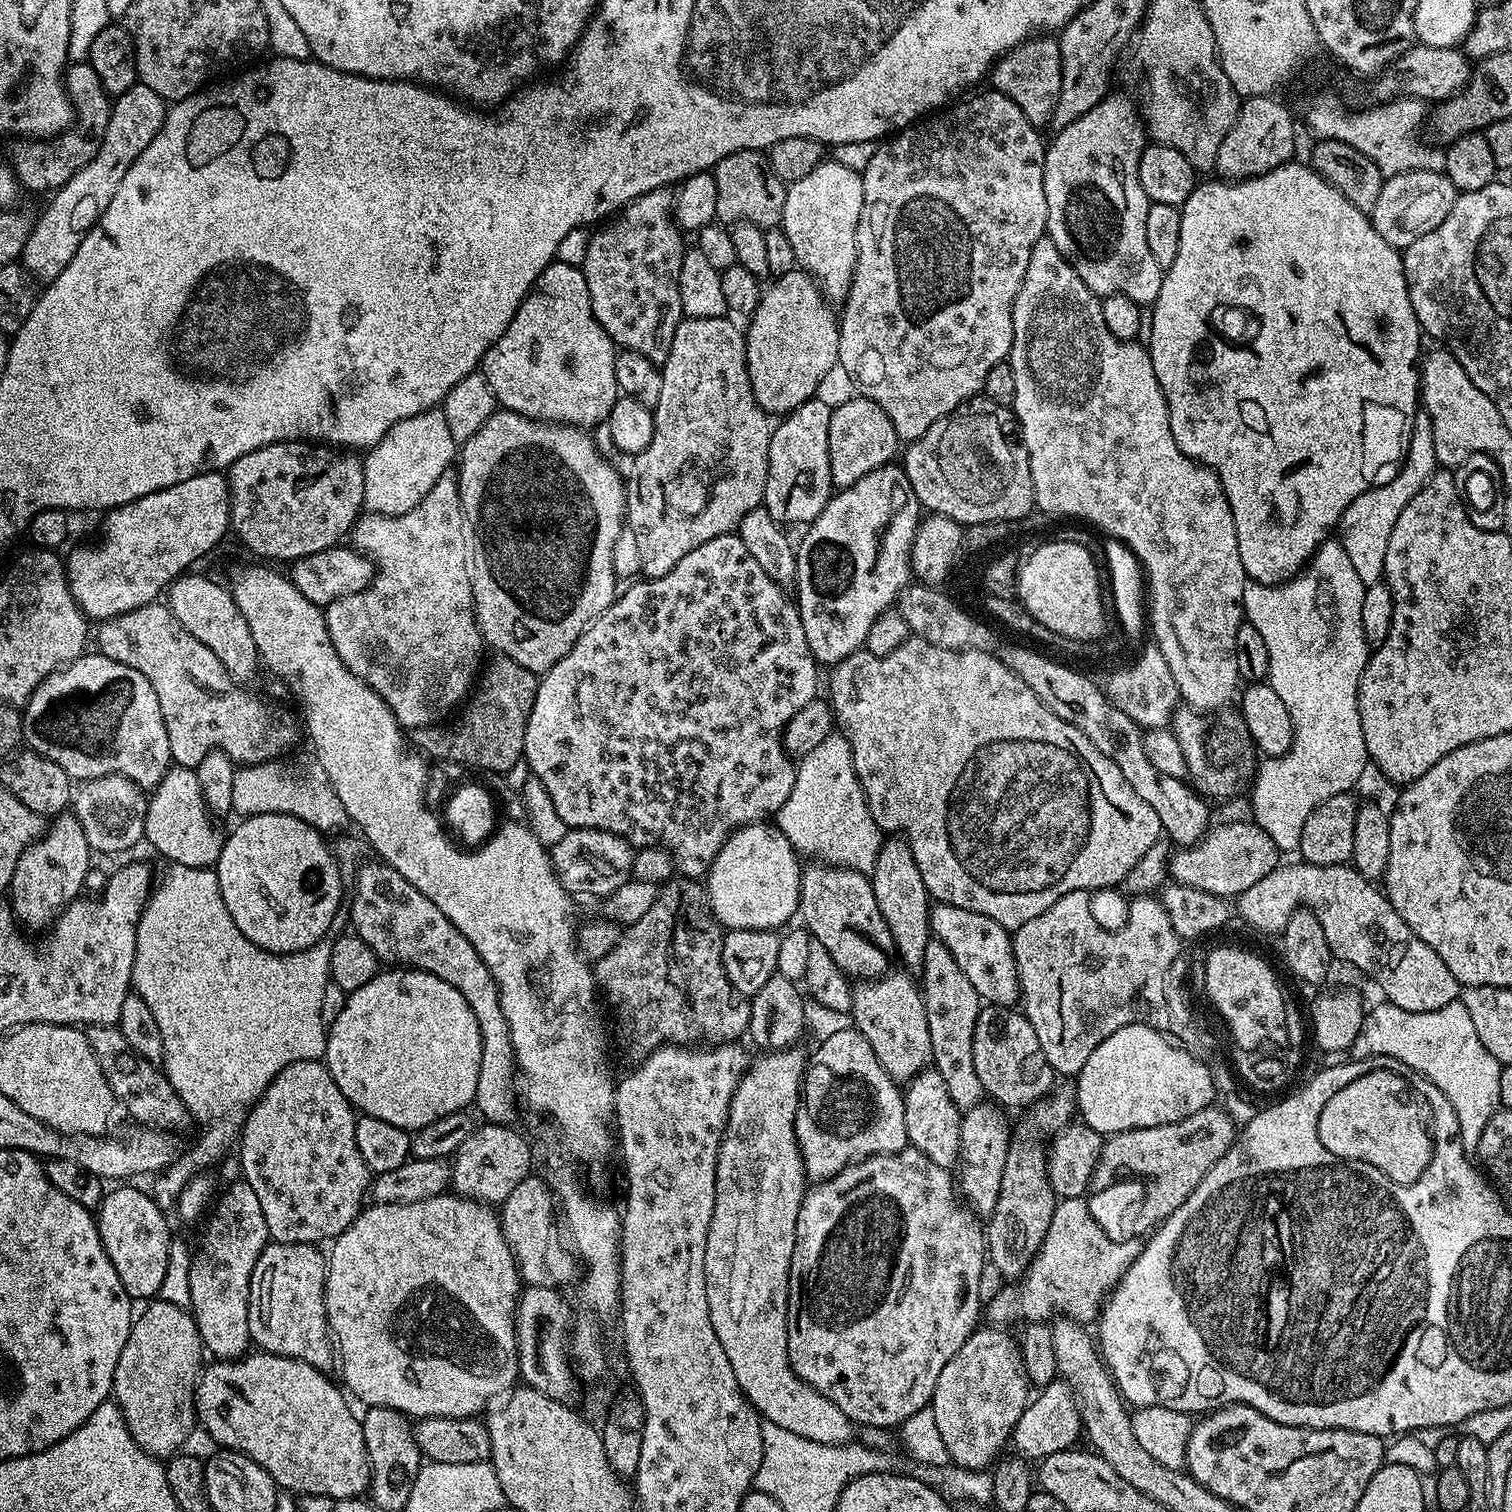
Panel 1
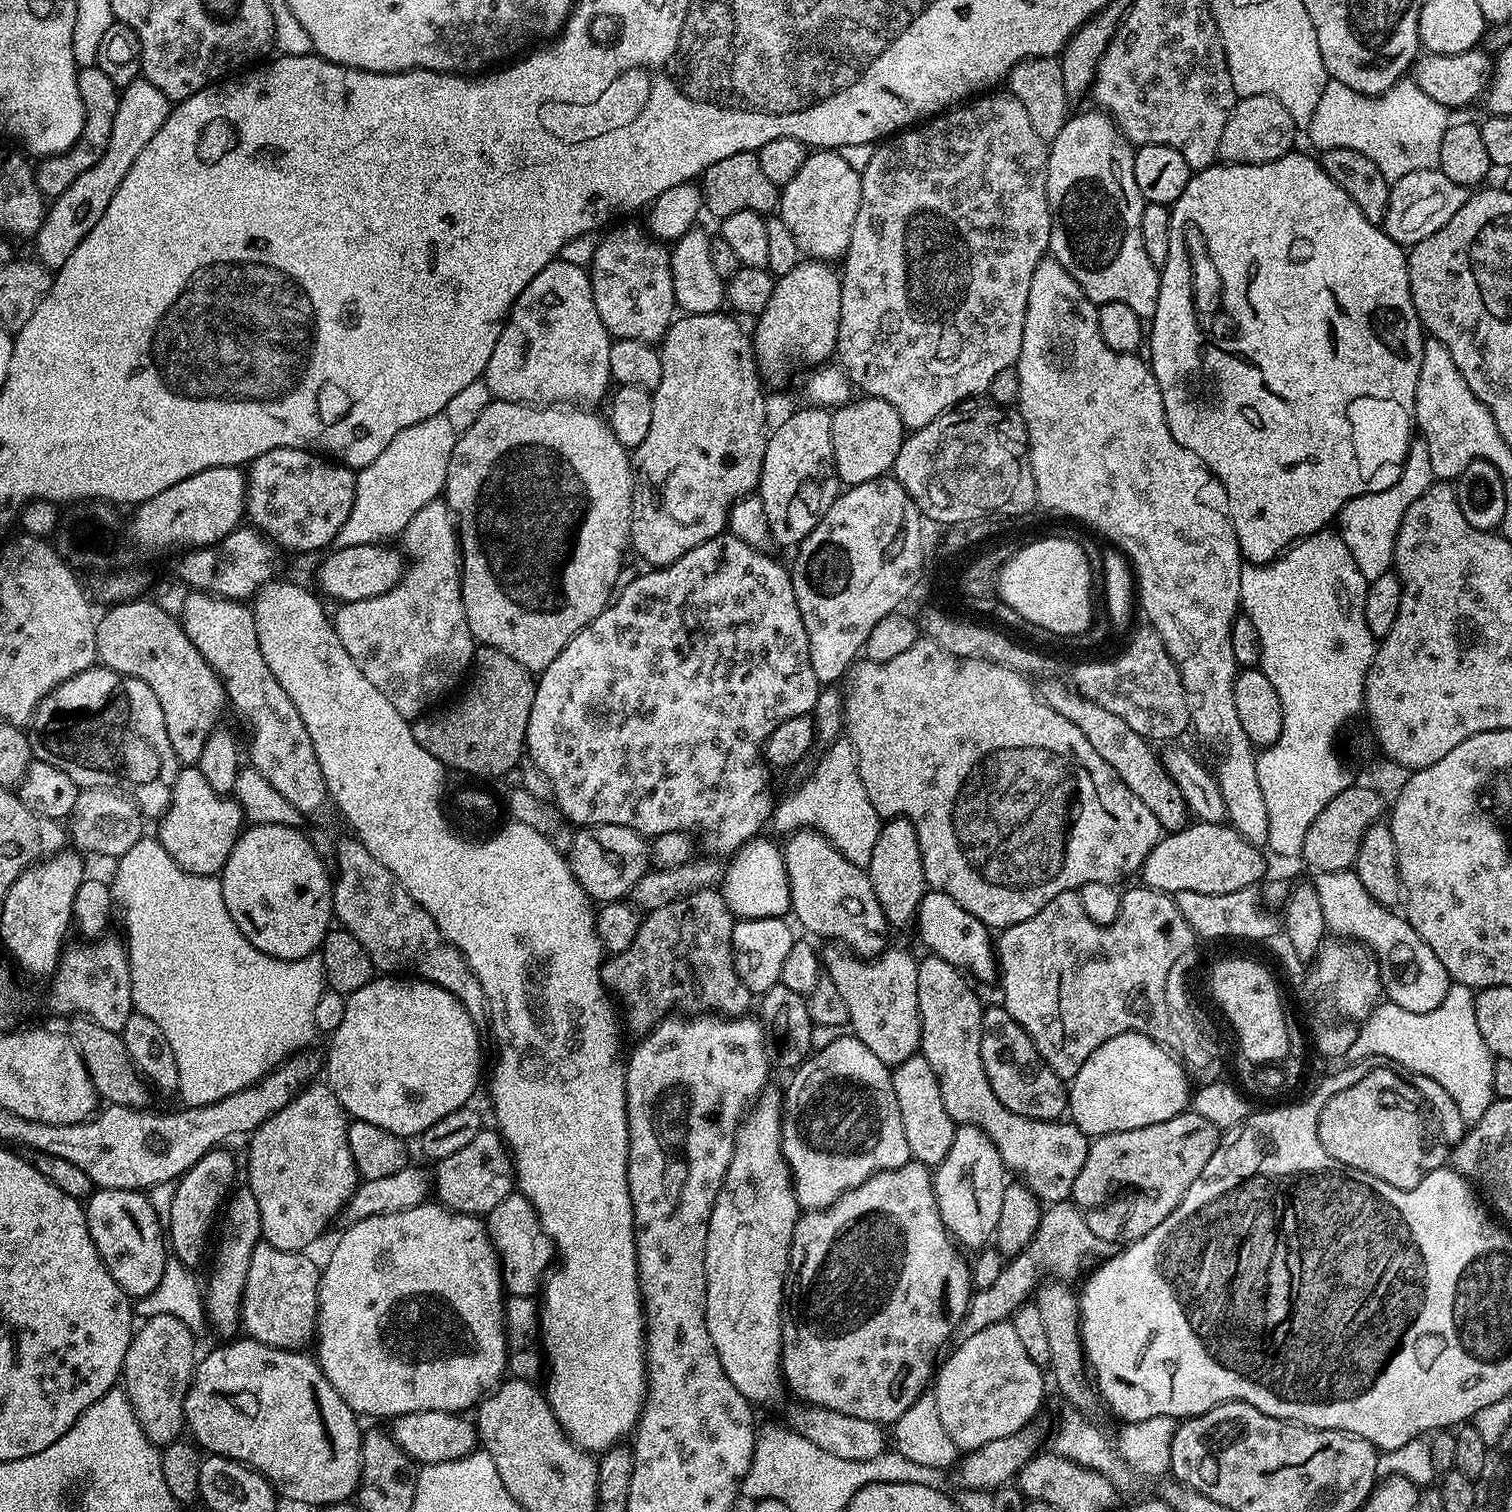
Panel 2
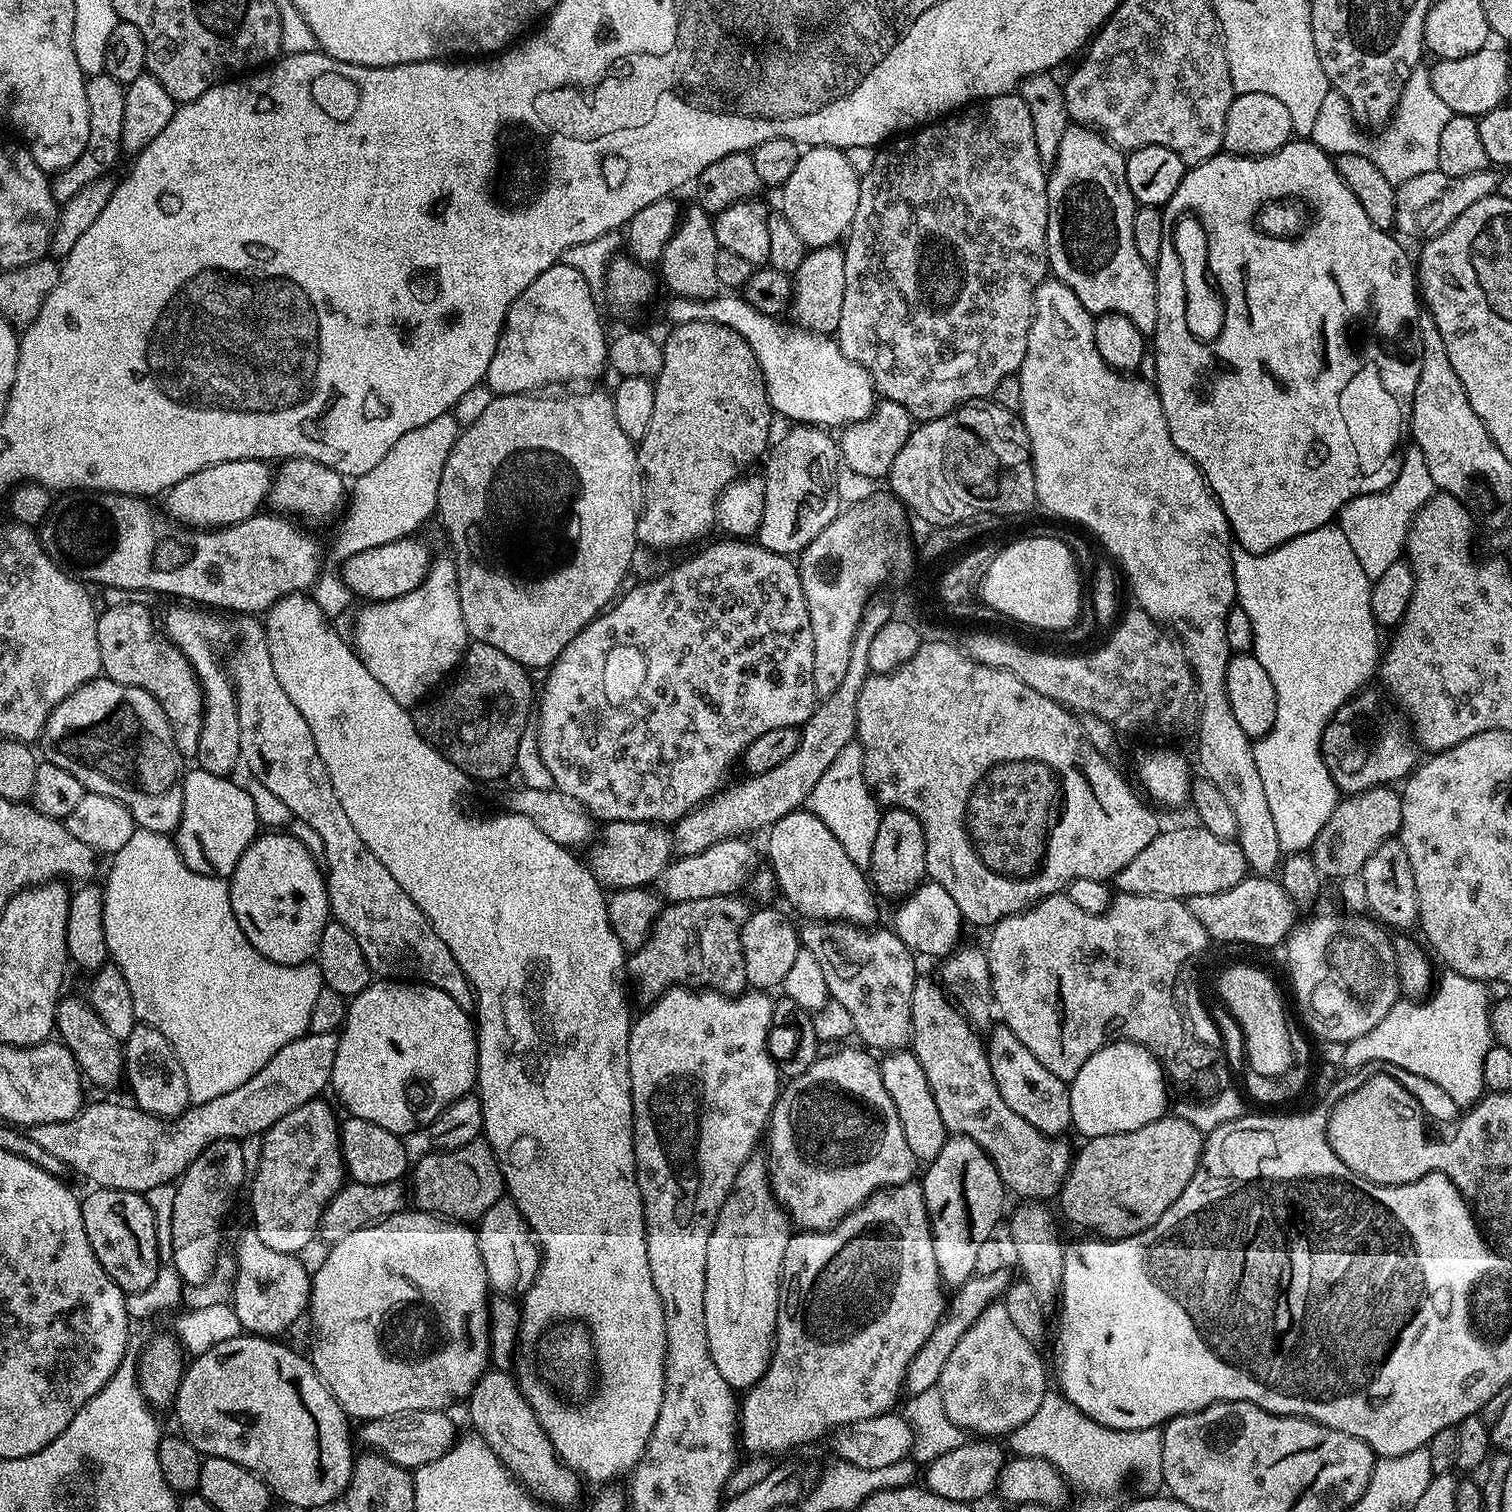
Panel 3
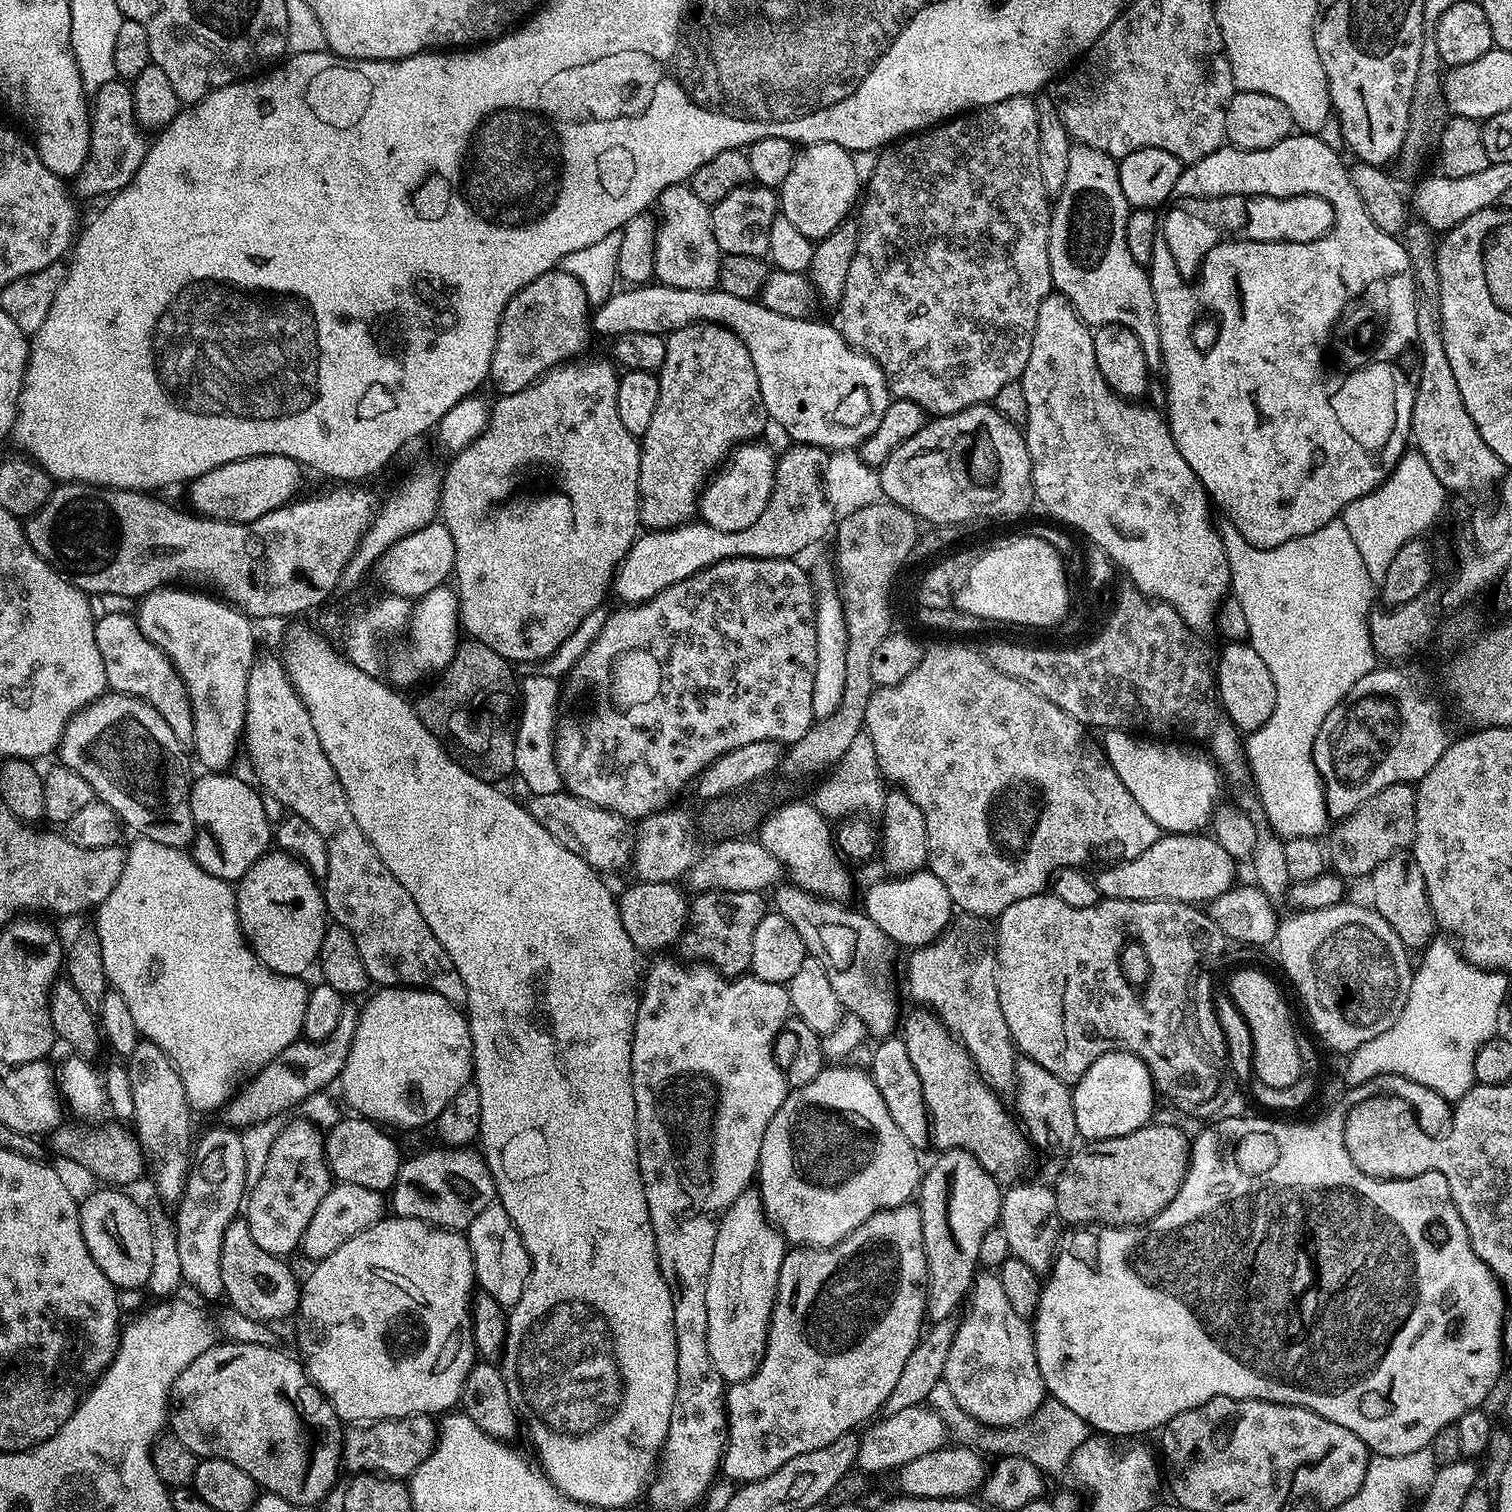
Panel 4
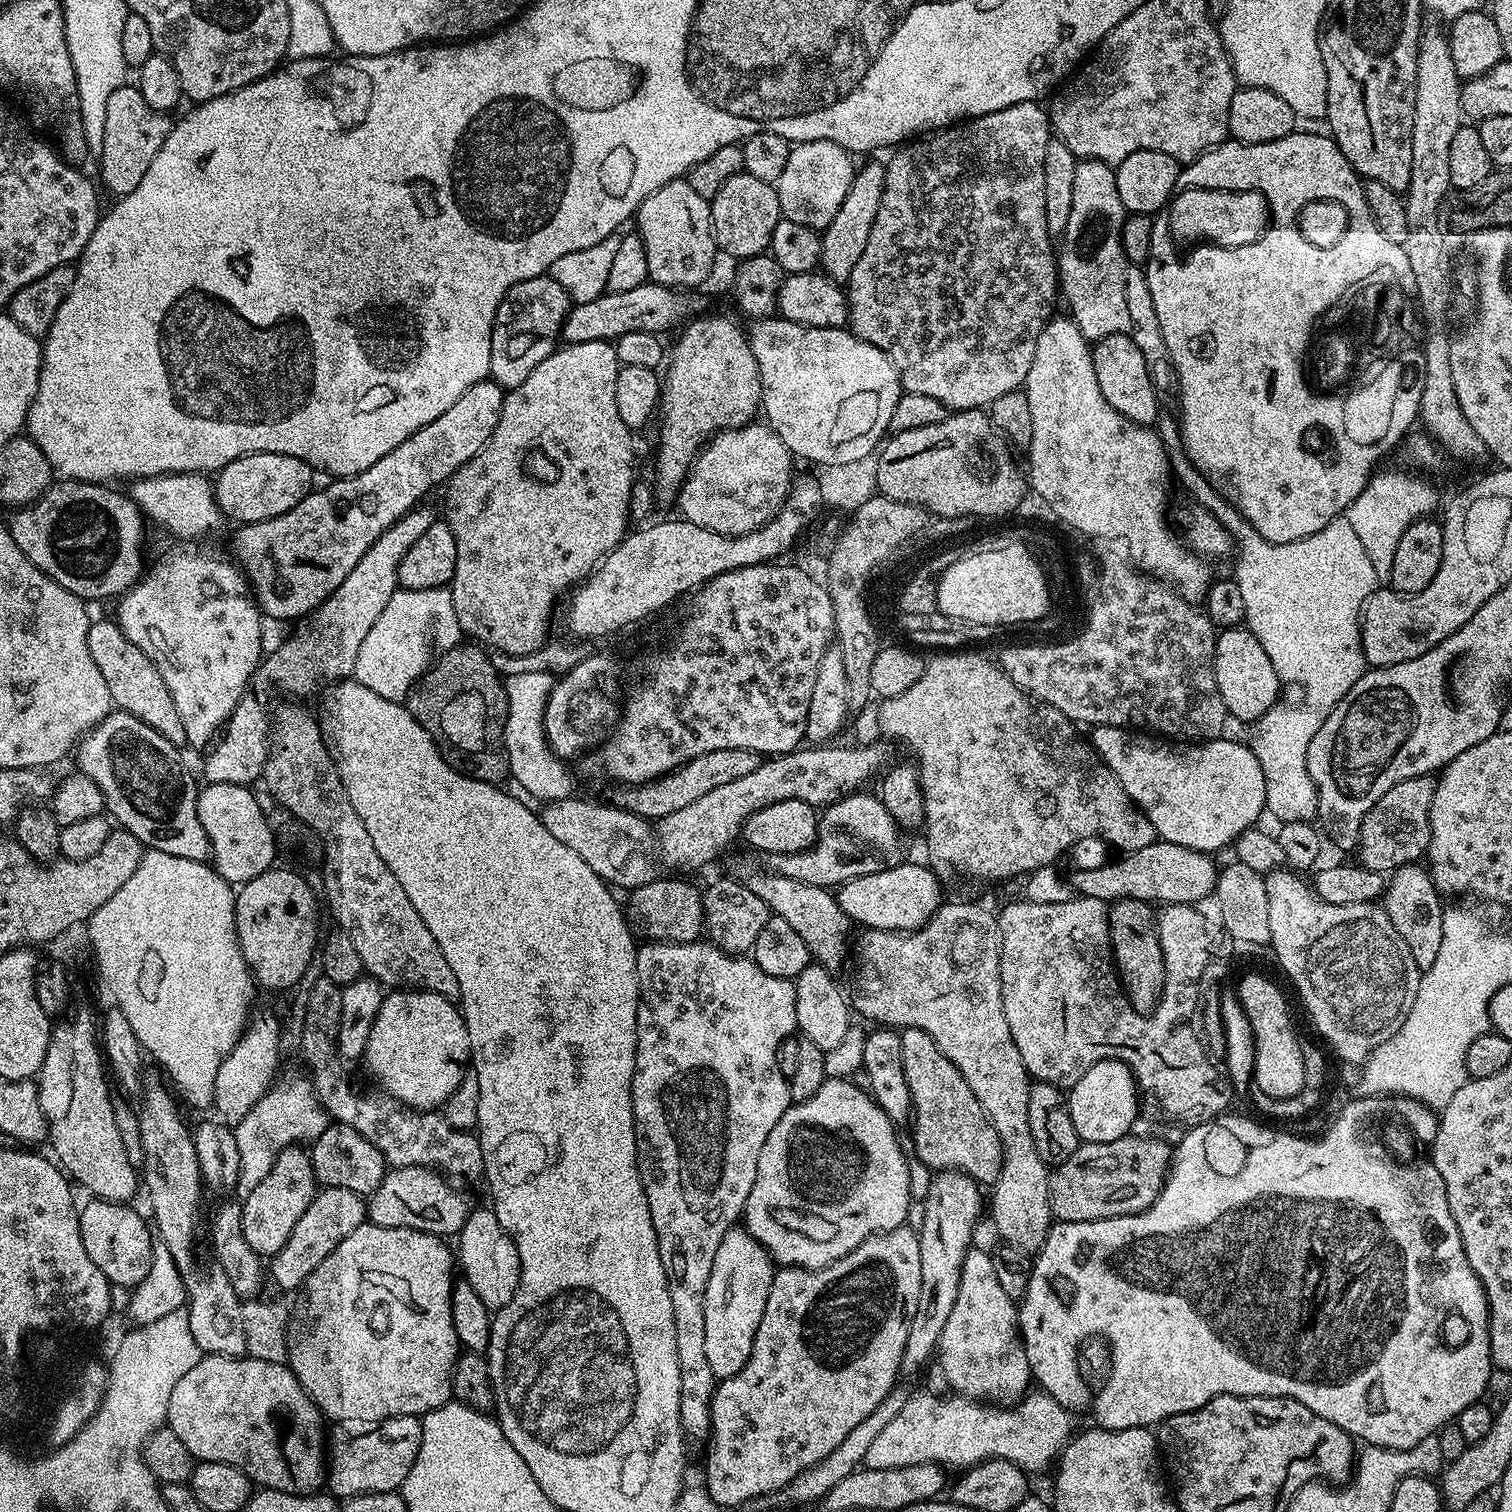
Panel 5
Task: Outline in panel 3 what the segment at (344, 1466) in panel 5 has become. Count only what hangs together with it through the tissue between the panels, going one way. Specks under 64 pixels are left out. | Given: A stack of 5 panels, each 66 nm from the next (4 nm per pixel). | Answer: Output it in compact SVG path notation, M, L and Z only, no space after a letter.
M422 1410L387 1416L381 1420L365 1420L361 1427L364 1429L358 1432L358 1440L365 1444L365 1449L380 1453L398 1466L415 1470L434 1462L456 1443L458 1431L448 1415L444 1410Z

